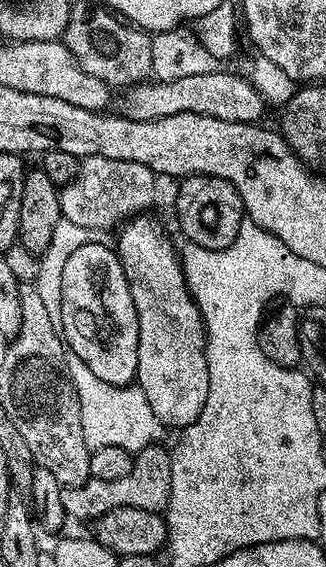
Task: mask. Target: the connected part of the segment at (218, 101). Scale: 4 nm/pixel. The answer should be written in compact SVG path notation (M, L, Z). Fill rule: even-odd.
M221 68L202 76L182 76L182 80L169 82L145 80L127 91L128 99L118 107L119 113L139 122L158 120L162 116L178 116L178 112L194 112L214 116L218 120L259 123L266 109L265 98L243 73L227 74L226 70Z

